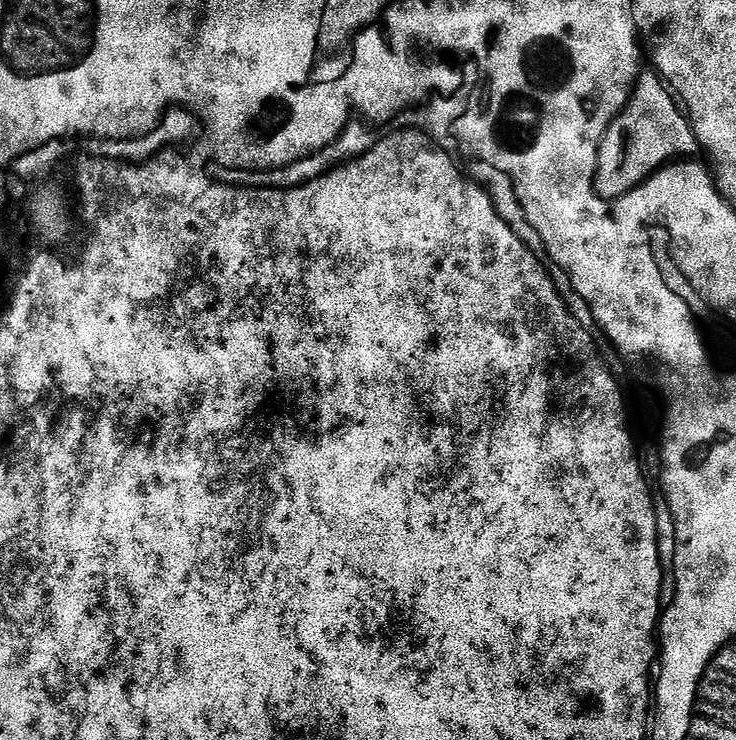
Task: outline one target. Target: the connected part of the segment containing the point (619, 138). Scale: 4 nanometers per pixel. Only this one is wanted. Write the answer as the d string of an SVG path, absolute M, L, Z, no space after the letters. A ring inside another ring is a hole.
M654 70L641 71L627 103L612 120L596 156L592 185L596 196L609 202L617 200L644 183L667 163L692 158L700 147L692 123L677 104L668 86Z

